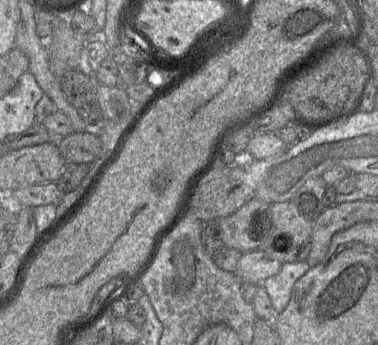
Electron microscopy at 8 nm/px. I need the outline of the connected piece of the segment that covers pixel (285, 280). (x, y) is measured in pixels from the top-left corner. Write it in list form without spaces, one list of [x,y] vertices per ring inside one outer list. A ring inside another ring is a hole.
[[[307,261],[283,263],[277,274],[257,284],[263,285],[267,291],[277,314],[287,307],[296,281],[310,268]]]

